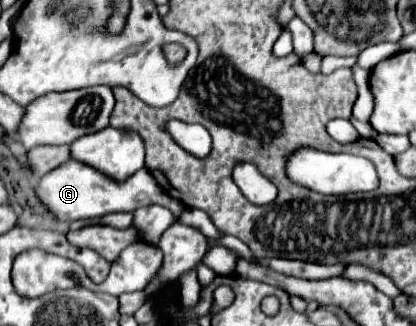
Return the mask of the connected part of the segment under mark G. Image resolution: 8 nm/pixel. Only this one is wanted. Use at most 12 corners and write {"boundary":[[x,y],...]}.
{"boundary":[[77,160],[35,186],[61,222],[163,204],[141,168],[115,182]]}

